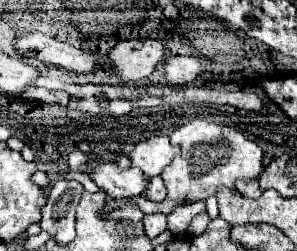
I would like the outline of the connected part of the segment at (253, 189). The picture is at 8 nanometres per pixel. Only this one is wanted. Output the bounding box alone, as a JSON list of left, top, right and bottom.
[236,179,262,199]

